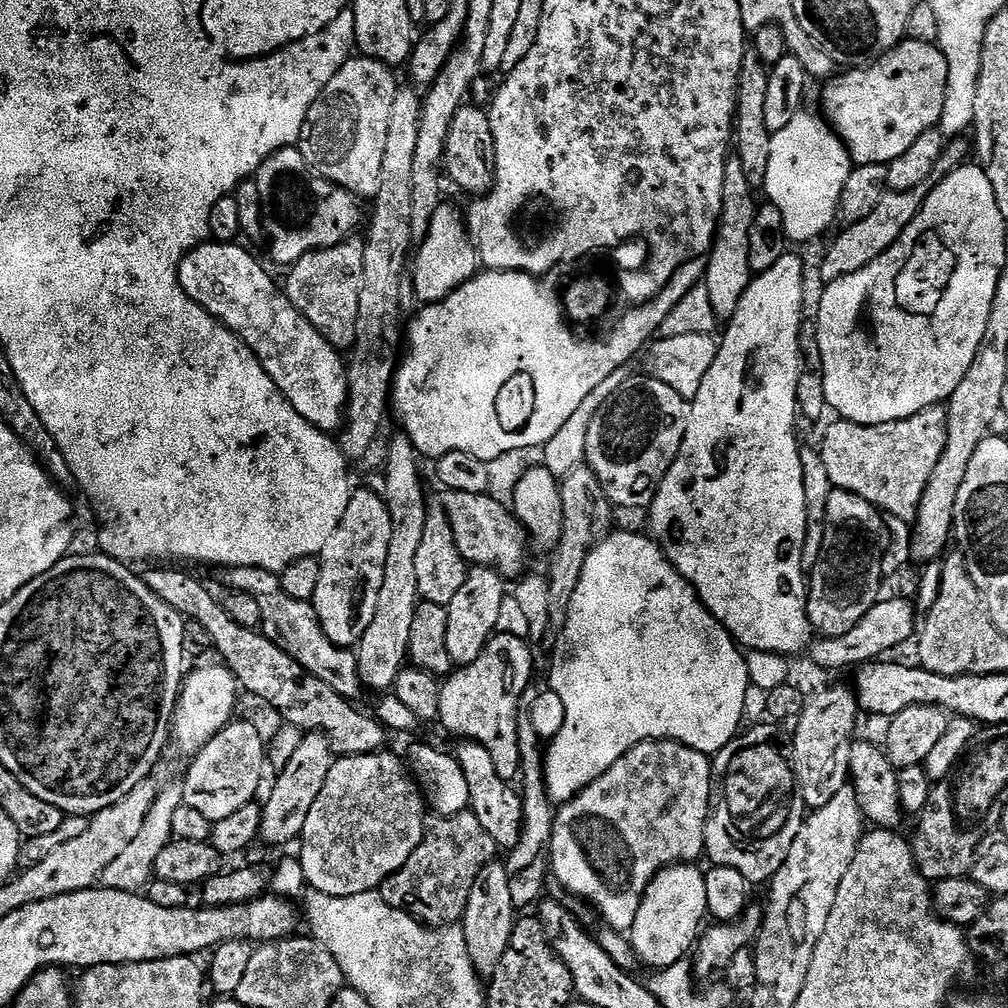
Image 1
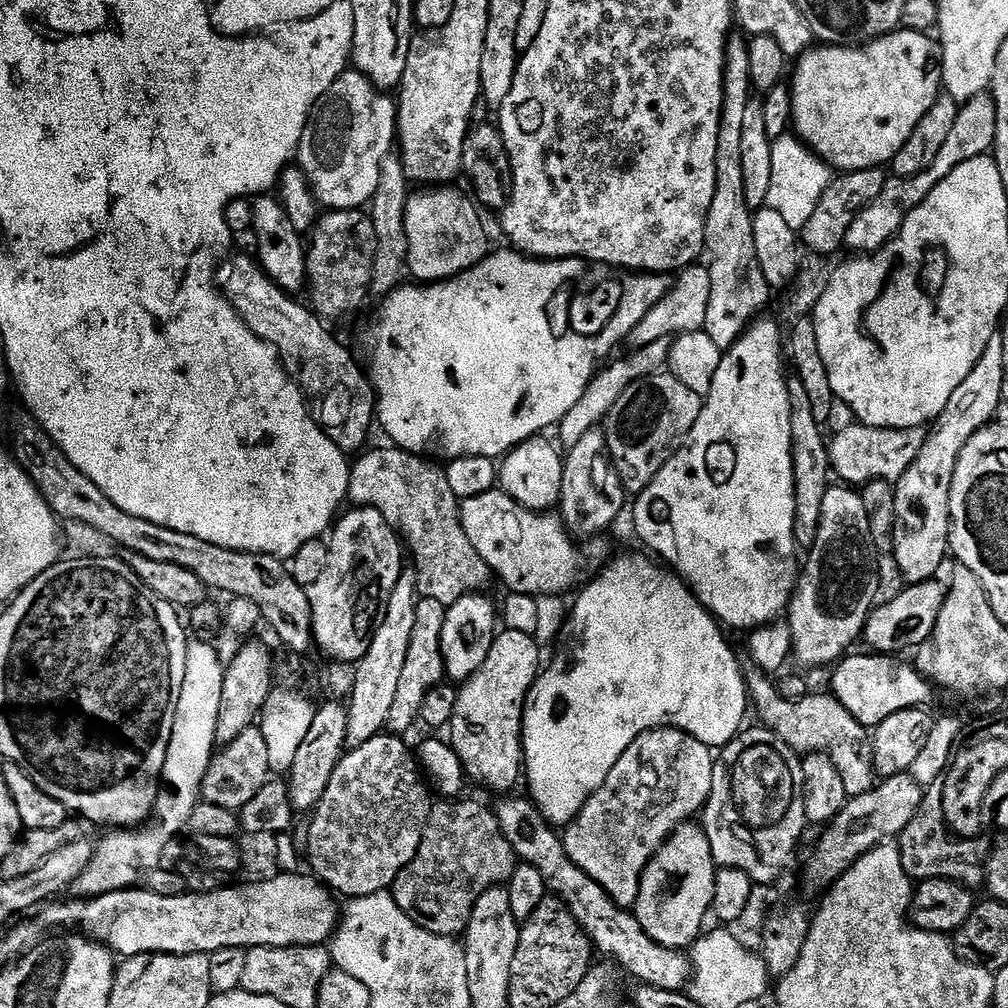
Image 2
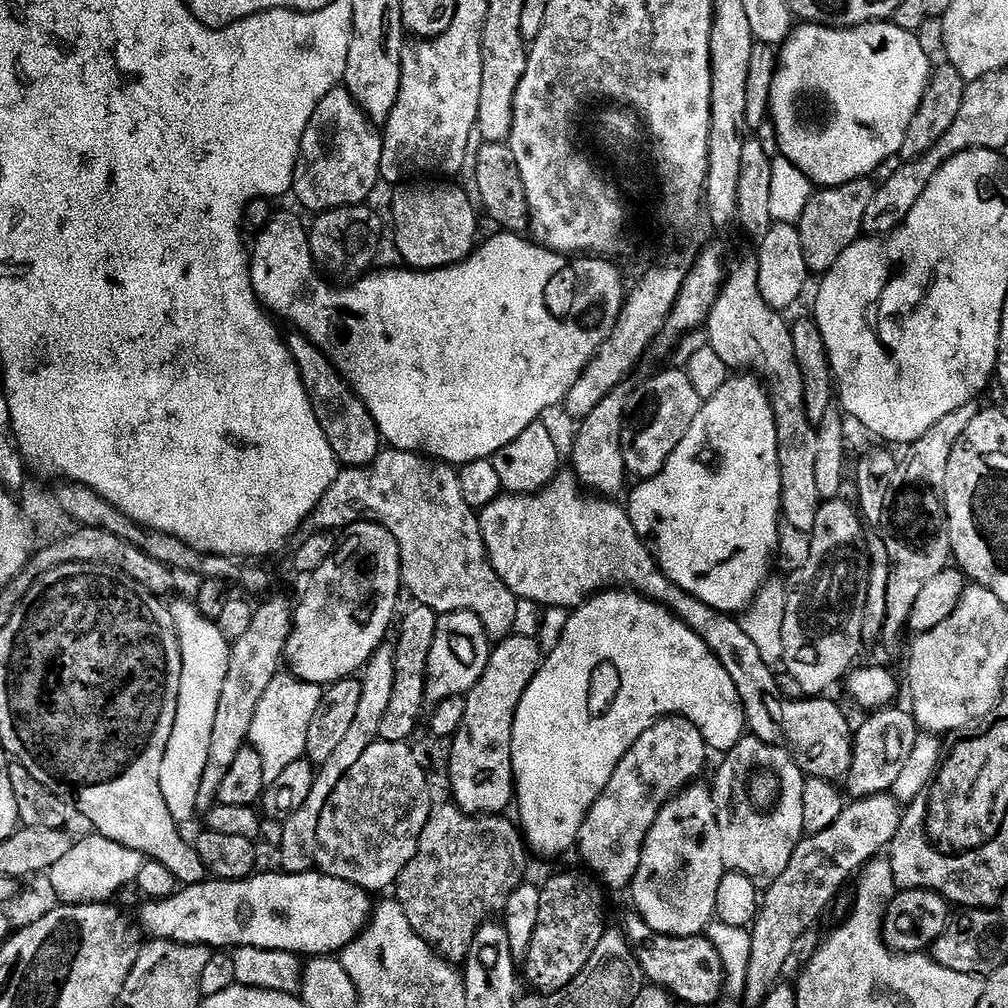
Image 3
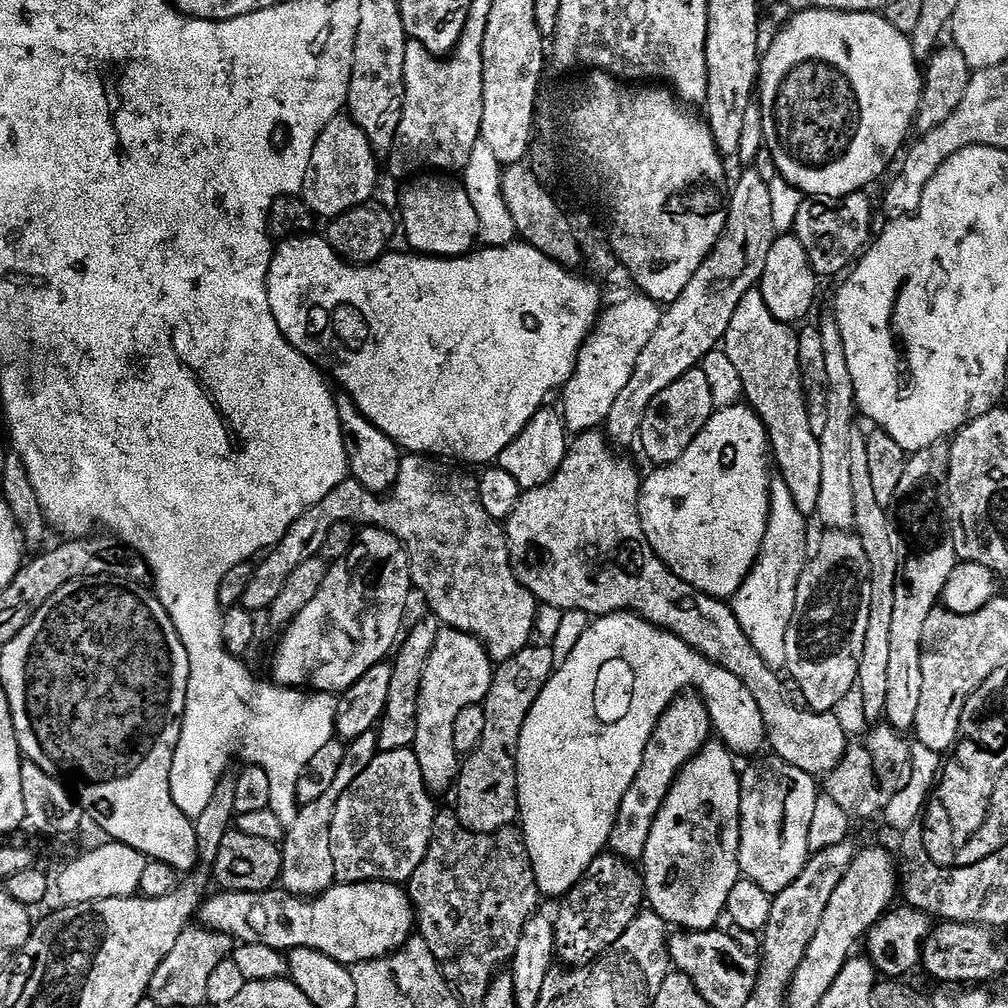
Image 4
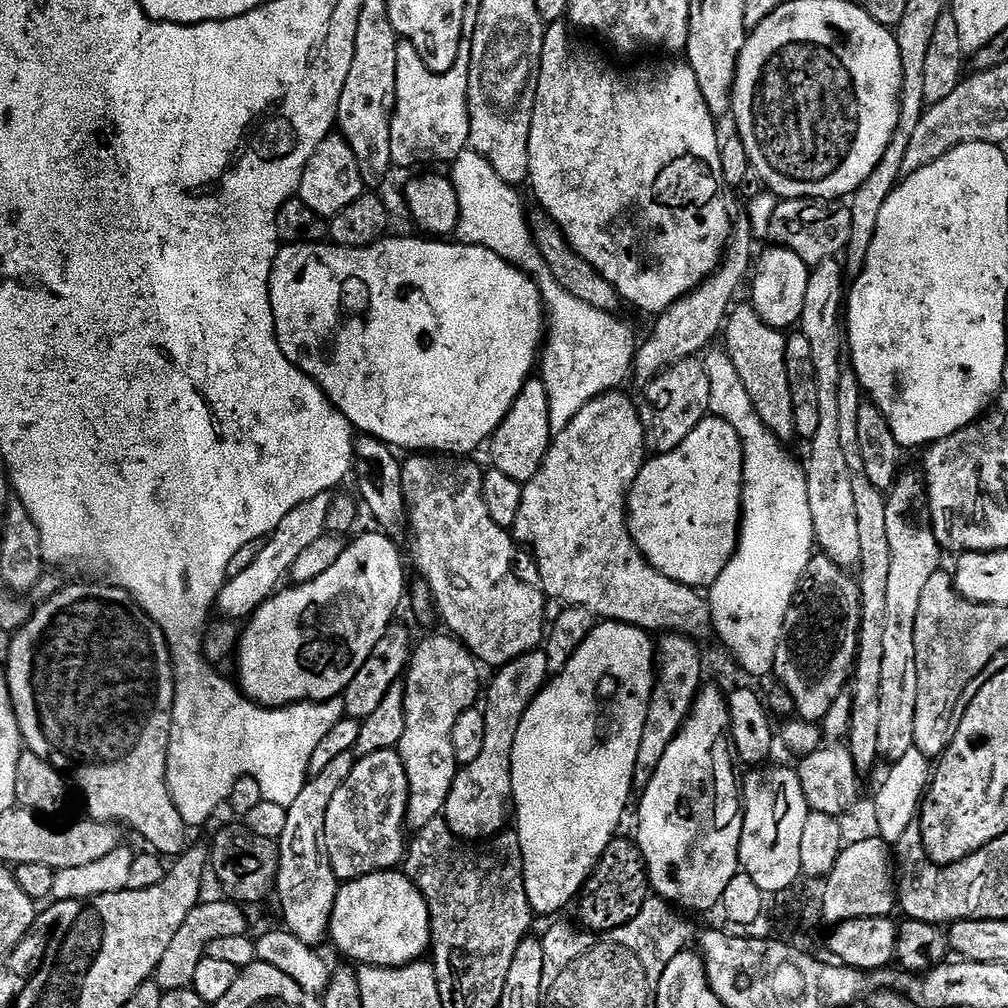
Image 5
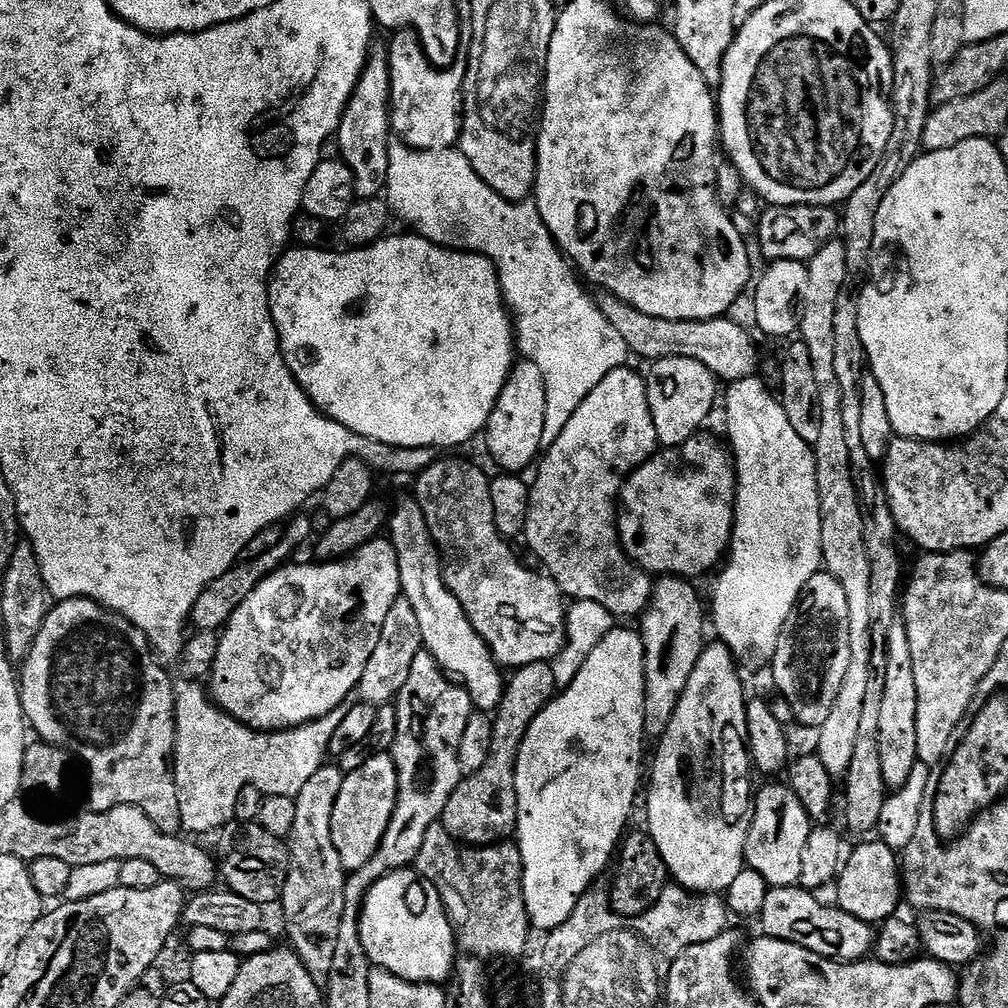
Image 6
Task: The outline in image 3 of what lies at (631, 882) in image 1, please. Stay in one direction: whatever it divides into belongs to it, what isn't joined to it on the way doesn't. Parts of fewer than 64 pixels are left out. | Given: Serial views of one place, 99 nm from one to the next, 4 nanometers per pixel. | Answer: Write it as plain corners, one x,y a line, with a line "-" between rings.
677,714
659,720
622,758
610,782
588,811
580,831
578,853
612,888
627,889
640,865
648,831
658,814
704,768
710,757
700,728
687,715

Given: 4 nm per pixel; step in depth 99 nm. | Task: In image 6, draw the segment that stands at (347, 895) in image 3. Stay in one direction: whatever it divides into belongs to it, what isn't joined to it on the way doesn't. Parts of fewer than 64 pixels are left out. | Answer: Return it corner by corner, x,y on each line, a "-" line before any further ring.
411,867
386,874
381,880
374,882
374,886
365,894
360,911
360,937
369,965
394,974
406,982
443,985
453,975
458,949
452,923
448,921
438,890

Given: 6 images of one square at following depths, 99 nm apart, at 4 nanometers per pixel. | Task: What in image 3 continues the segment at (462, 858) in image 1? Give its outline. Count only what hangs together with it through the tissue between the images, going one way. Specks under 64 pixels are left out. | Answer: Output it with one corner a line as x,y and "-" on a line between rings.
437,803
420,835
414,858
402,870
394,885
395,899
402,906
410,926
423,940
436,949
436,953
453,966
463,965
468,951
483,924
489,923
495,914
503,913
510,894
525,883
524,871
528,868
529,849
521,829
503,815
477,816
463,812
455,803

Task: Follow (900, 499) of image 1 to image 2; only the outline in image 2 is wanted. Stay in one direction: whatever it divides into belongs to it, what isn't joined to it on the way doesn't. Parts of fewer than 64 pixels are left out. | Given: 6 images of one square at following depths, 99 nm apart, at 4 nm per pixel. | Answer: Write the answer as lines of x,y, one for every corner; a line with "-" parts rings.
853,424
842,429
836,437
831,437
828,458
831,471
852,486
865,486
870,482
884,481
891,484
900,480
918,456
927,436
924,428
874,428

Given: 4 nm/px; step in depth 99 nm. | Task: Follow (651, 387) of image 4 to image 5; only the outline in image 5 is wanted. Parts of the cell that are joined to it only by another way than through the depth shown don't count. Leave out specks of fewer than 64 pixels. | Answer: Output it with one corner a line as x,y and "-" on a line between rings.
737,219
730,233
730,243
720,267
703,284
698,285
693,292
689,292
678,303
671,304
667,310
655,317
656,325
653,326
648,341
645,344
643,341
636,349
634,376
644,380
643,382
650,382
670,366
703,353
709,347
707,344
715,336
717,339
721,335
729,311
737,299
737,297
735,298
736,291
739,290
740,283
744,279
744,283
749,279
748,263
751,260
752,224
748,220

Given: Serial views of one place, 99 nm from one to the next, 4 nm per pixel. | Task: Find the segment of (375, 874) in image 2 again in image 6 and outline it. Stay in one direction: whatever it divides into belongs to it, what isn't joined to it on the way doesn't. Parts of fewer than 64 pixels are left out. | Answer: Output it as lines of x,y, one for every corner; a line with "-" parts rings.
377,754
358,766
358,770
347,773
342,782
342,794
334,802
334,814
330,818
330,838
334,838
334,850
342,858
345,873
356,872
378,850
386,826
394,814
398,796
398,772
391,755

